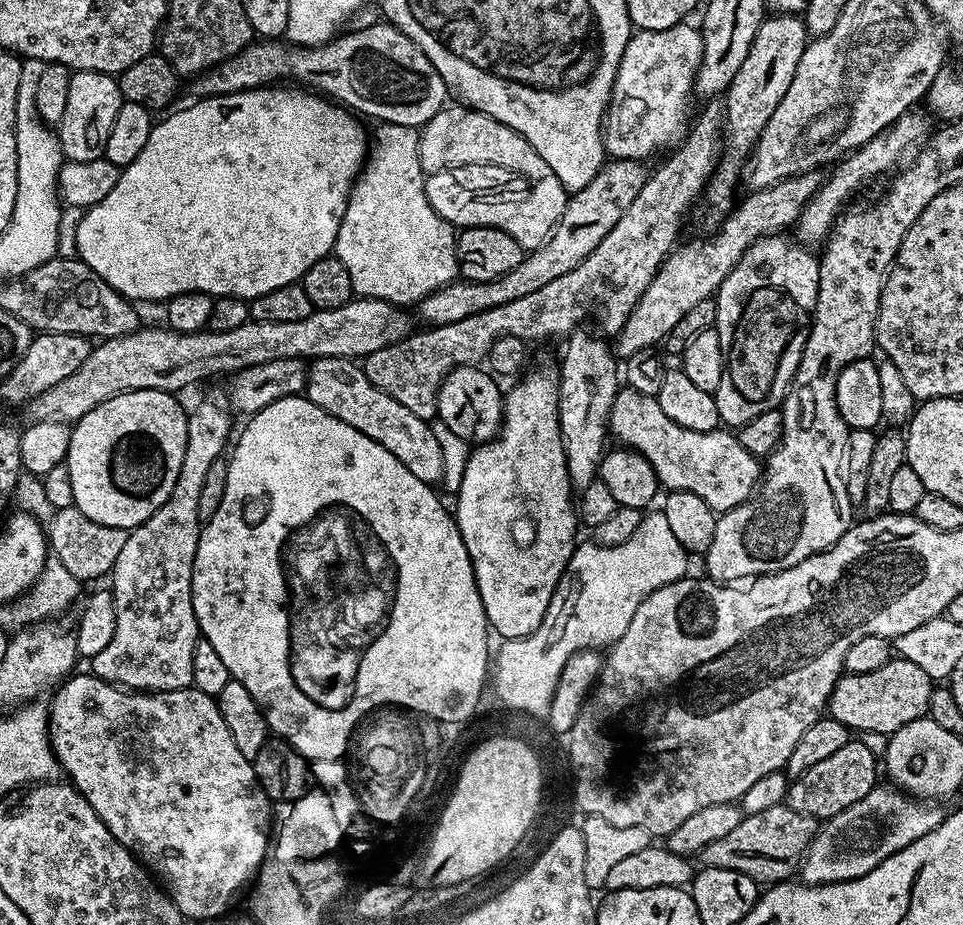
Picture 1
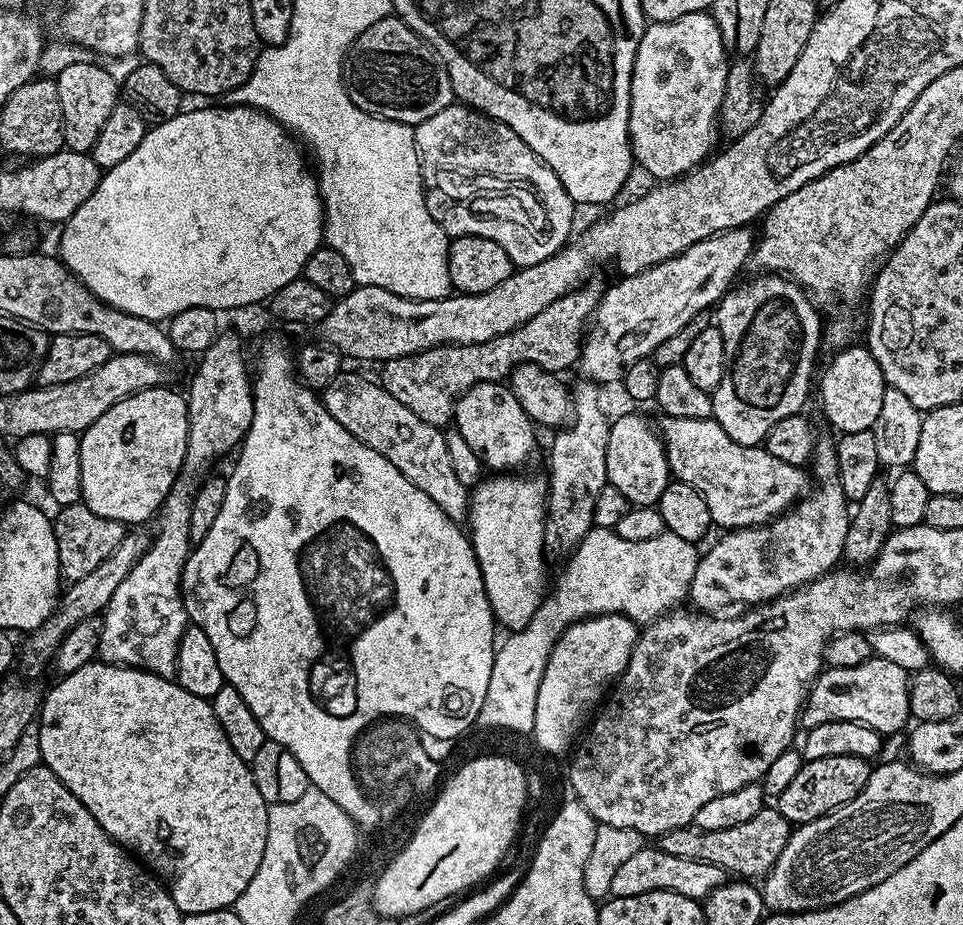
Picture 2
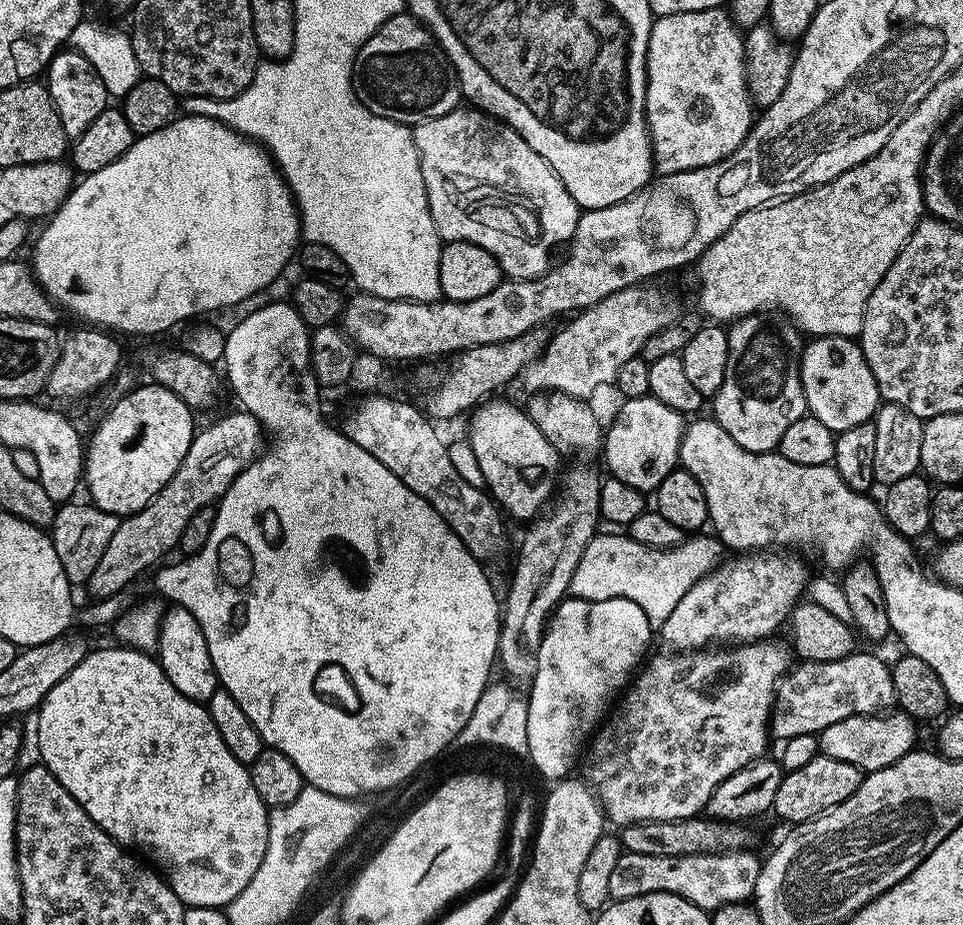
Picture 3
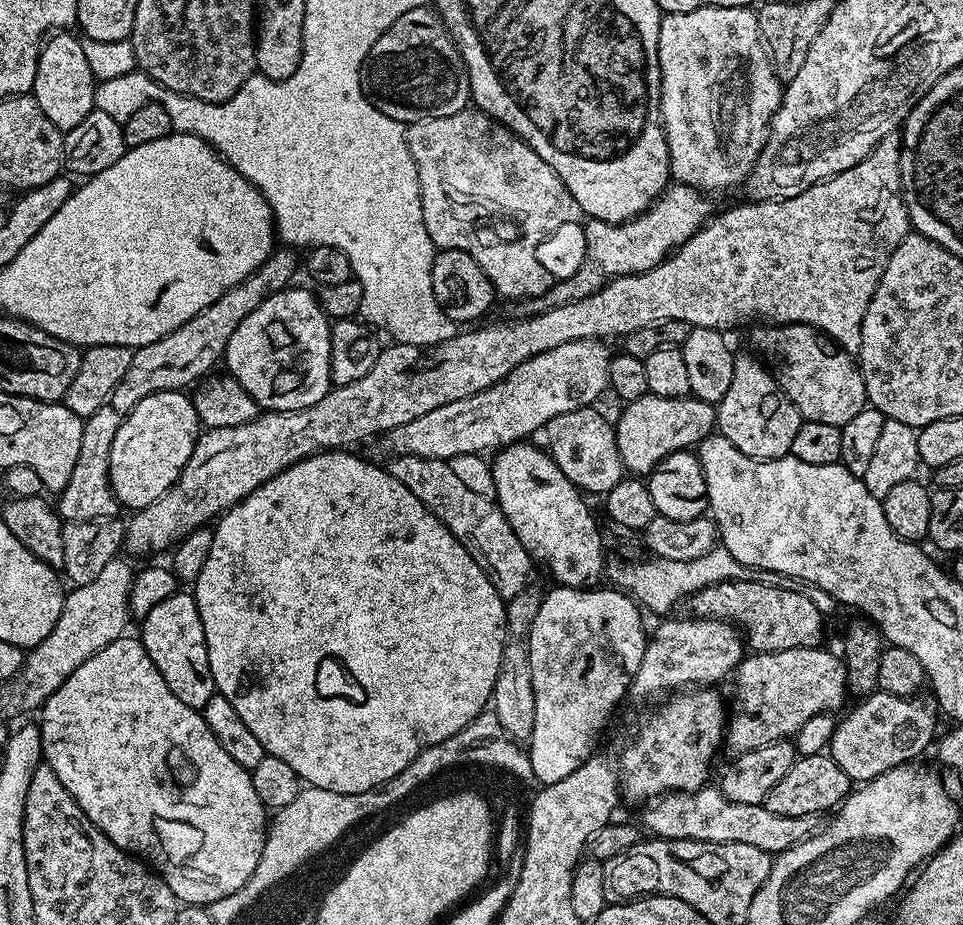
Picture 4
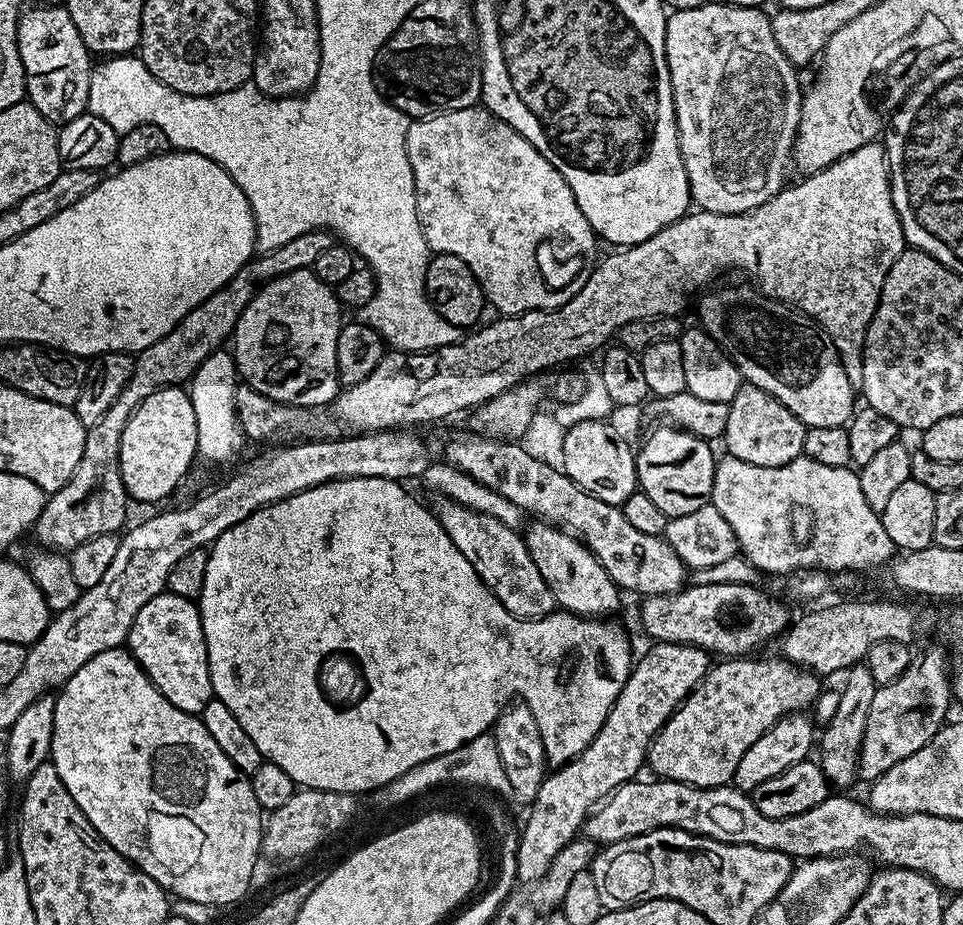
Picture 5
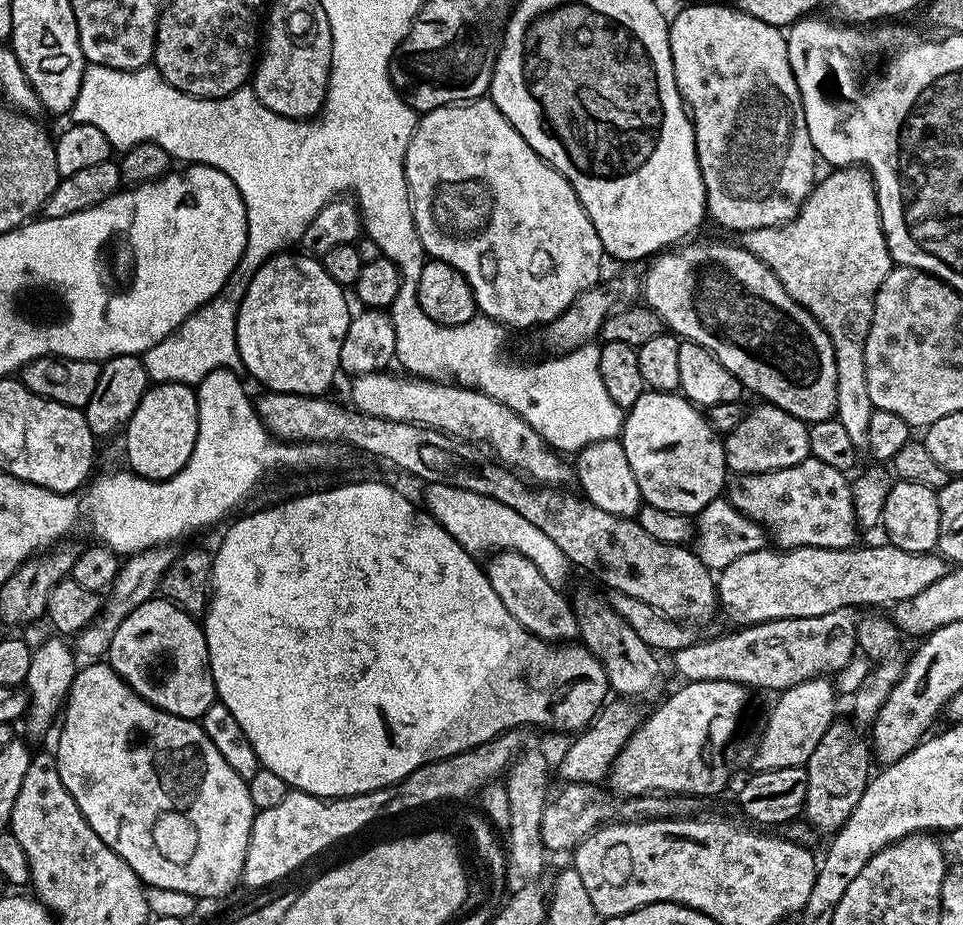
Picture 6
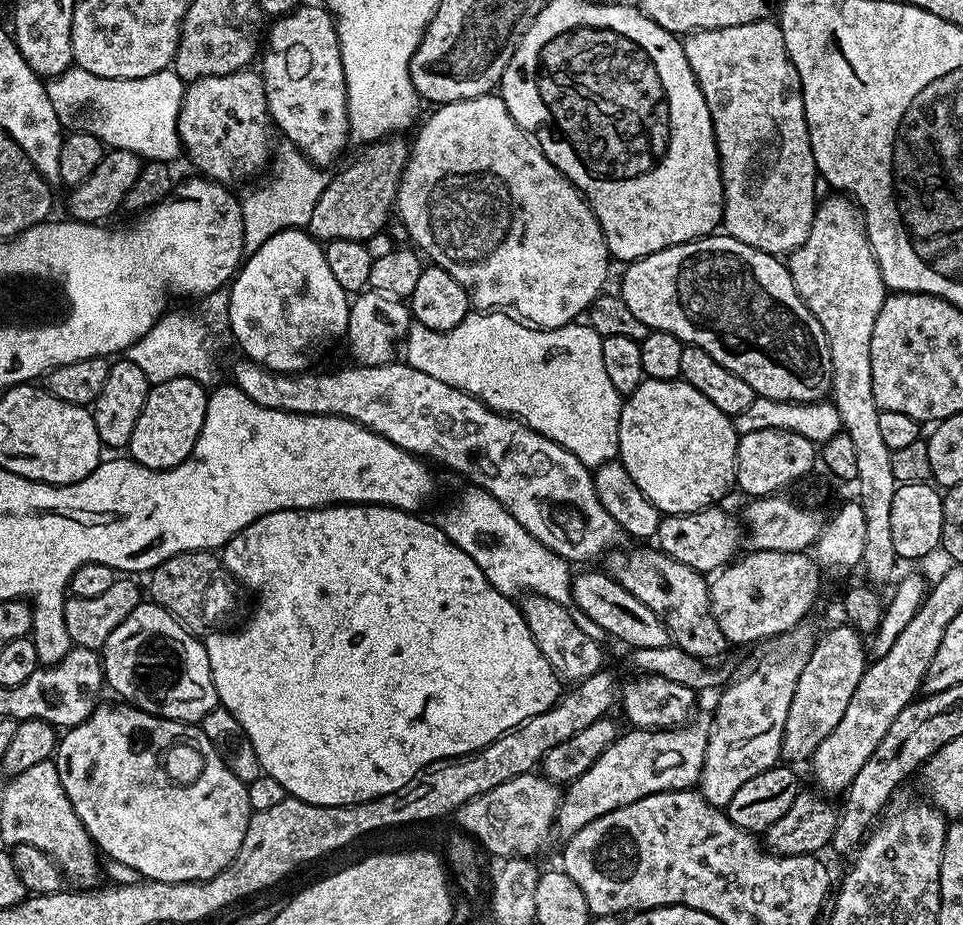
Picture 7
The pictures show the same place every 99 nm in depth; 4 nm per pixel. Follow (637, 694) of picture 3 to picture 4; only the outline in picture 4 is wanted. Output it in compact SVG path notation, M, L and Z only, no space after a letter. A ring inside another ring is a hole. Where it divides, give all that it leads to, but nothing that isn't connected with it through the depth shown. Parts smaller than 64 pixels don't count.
M692 686L687 690L669 695L661 708L656 708L636 728L636 733L628 740L628 745L620 752L618 779L620 795L637 806L651 802L667 792L693 792L709 783L708 775L712 772L712 759L716 751L722 748L726 736L726 700L716 693L712 686Z

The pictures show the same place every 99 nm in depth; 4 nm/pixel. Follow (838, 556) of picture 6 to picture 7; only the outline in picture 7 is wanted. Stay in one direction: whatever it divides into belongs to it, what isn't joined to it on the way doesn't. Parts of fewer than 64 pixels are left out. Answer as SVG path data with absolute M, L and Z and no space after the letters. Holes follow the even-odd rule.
M808 552L749 553L715 573L708 589L714 622L732 646L771 641L791 632L815 606L820 592L822 572Z

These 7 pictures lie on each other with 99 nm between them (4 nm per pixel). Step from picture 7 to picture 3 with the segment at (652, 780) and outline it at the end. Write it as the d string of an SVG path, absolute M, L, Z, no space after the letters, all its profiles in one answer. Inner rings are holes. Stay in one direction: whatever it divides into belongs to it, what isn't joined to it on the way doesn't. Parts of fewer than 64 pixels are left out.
M863 650L834 662L810 660L797 665L776 685L776 699L772 701L770 732L780 742L799 735L816 736L826 730L826 726L842 722L842 718L870 716L891 709L897 703L891 667Z

